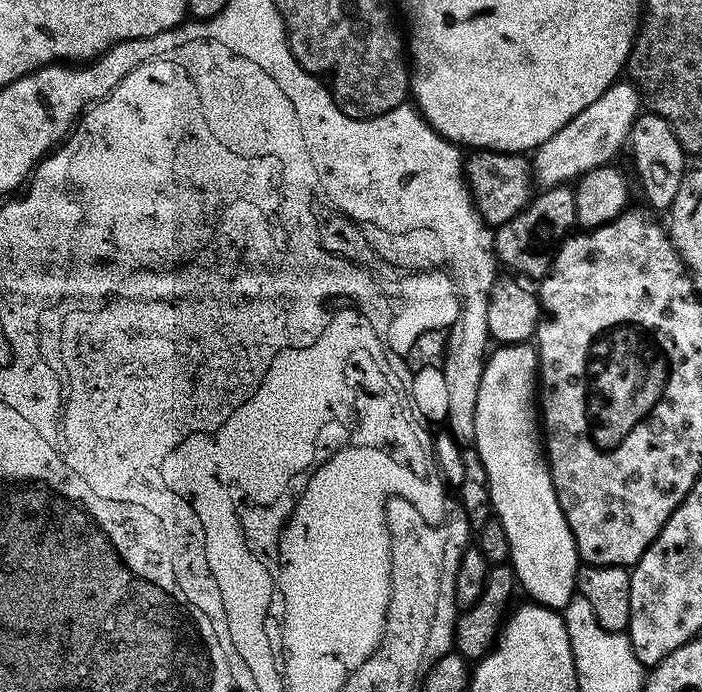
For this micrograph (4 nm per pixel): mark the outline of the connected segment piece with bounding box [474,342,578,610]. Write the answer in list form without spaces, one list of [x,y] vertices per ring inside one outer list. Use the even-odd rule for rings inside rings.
[[[531,343],[506,344],[495,349],[497,352],[487,357],[484,361],[482,378],[478,386],[478,402],[474,414],[474,447],[477,454],[482,458],[482,466],[486,466],[488,485],[490,486],[490,498],[492,499],[492,511],[495,519],[502,522],[506,530],[506,538],[510,538],[510,567],[518,581],[519,587],[529,592],[531,599],[539,604],[541,608],[563,610],[570,602],[570,598],[576,592],[576,573],[578,571],[578,557],[576,555],[576,543],[572,537],[570,526],[558,506],[556,491],[552,485],[552,471],[548,468],[546,453],[542,447],[542,436],[538,431],[538,408],[534,401],[538,396],[538,353]]]

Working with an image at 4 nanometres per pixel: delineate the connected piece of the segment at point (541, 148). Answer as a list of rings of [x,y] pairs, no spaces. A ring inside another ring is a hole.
[[[613,82],[590,106],[586,106],[562,130],[558,130],[546,142],[542,142],[531,153],[530,163],[537,185],[564,186],[570,181],[579,181],[590,170],[613,163],[620,147],[629,143],[636,117],[642,111],[640,92],[635,83]]]

